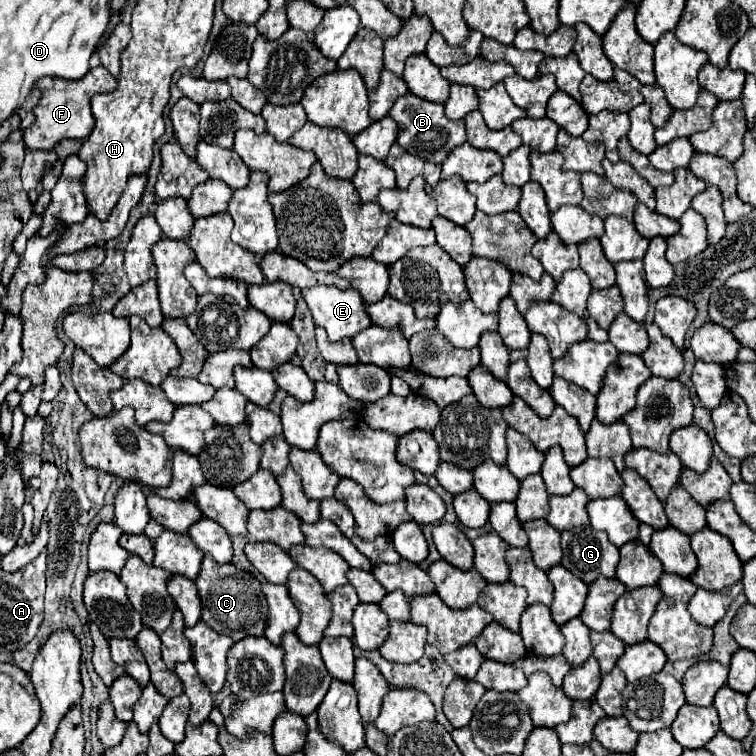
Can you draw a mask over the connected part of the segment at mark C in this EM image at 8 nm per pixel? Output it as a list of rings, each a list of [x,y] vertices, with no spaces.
[[[205,554],[195,584],[203,602],[201,620],[207,626],[211,626],[215,632],[231,636],[235,642],[243,640],[245,636],[263,636],[267,624],[267,602],[261,590],[261,582],[253,574],[235,568],[233,564],[221,566]]]

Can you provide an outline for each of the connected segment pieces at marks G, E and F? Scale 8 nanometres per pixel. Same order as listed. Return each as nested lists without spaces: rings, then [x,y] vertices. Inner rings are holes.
[[[577,526],[561,534],[563,560],[561,564],[591,584],[597,576],[613,578],[619,564],[619,548],[611,544],[605,532],[591,526]]]
[[[315,286],[303,290],[301,296],[313,314],[315,324],[323,326],[333,342],[353,338],[371,326],[363,298],[353,288],[339,290],[335,286]]]
[[[103,66],[91,68],[79,80],[63,80],[63,78],[41,78],[37,82],[41,90],[41,100],[33,108],[37,122],[23,130],[25,148],[29,150],[53,150],[53,146],[65,138],[87,138],[95,126],[89,100],[95,94],[111,92],[117,86],[117,78],[113,78]]]

